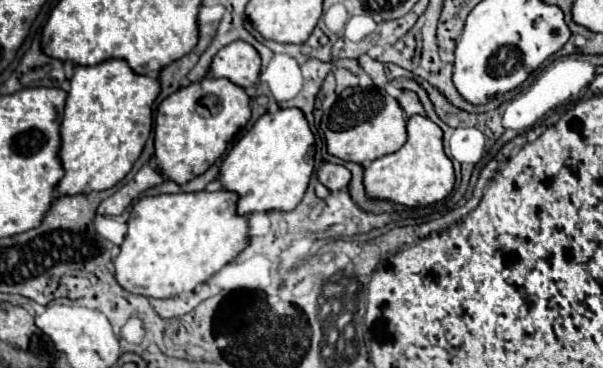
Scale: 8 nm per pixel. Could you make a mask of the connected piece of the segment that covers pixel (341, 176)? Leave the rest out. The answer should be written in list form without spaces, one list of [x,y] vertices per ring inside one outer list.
[[[324,163],[320,169],[318,169],[318,179],[330,189],[330,191],[336,191],[336,189],[346,189],[350,179],[352,179],[352,173],[344,167],[344,165],[338,165],[338,163]]]

